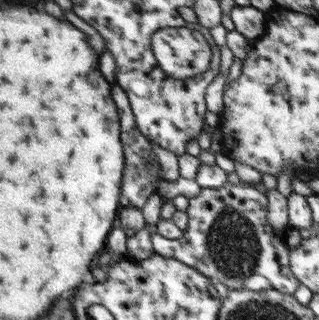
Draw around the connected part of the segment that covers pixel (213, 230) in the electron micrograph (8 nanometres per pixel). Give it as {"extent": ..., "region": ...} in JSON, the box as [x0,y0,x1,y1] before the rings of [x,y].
{"extent":[151,181,299,294],"region":[[[228,181],[220,188],[205,188],[190,199],[189,208],[186,210],[190,216],[187,230],[184,231],[182,239],[171,240],[161,236],[158,232],[151,235],[153,251],[165,258],[175,258],[208,275],[211,279],[217,278],[227,288],[235,290],[247,289],[280,290],[283,294],[293,294],[299,286],[295,275],[288,263],[289,250],[282,243],[280,235],[275,236],[275,230],[271,221],[266,218],[267,199],[263,192],[259,192],[255,185],[237,184],[233,186]]]}

